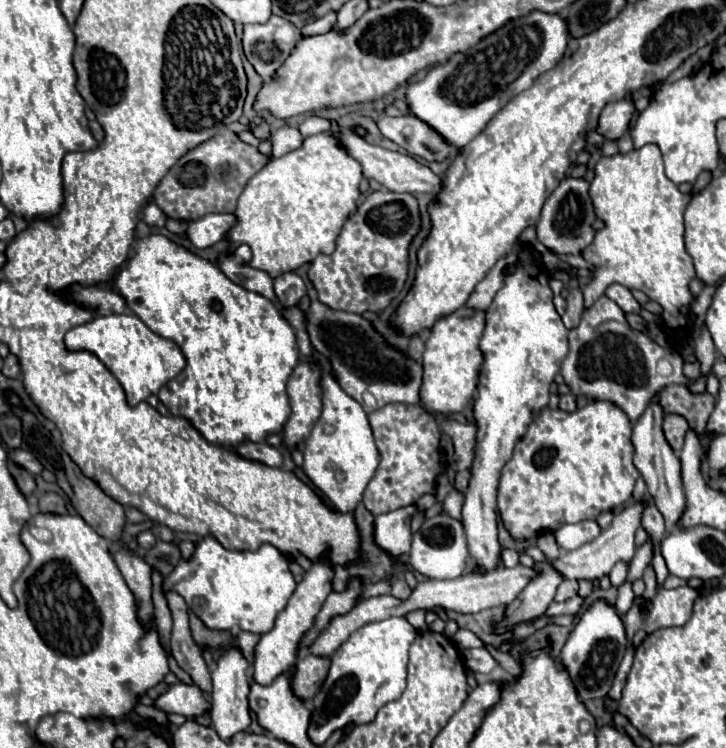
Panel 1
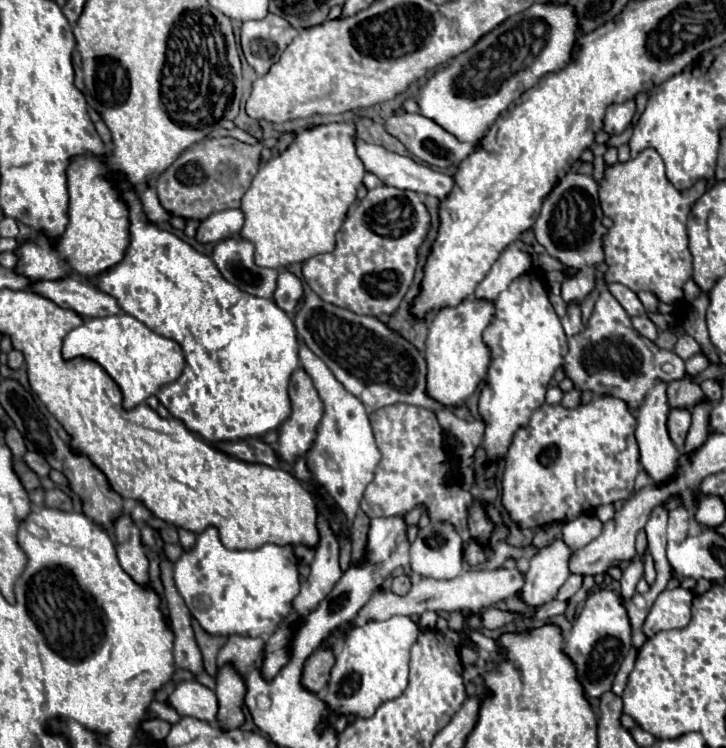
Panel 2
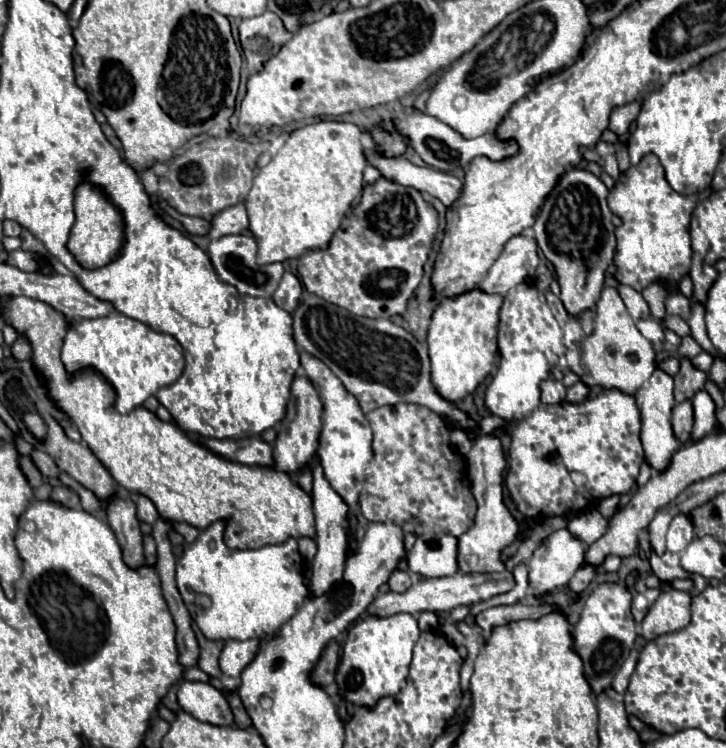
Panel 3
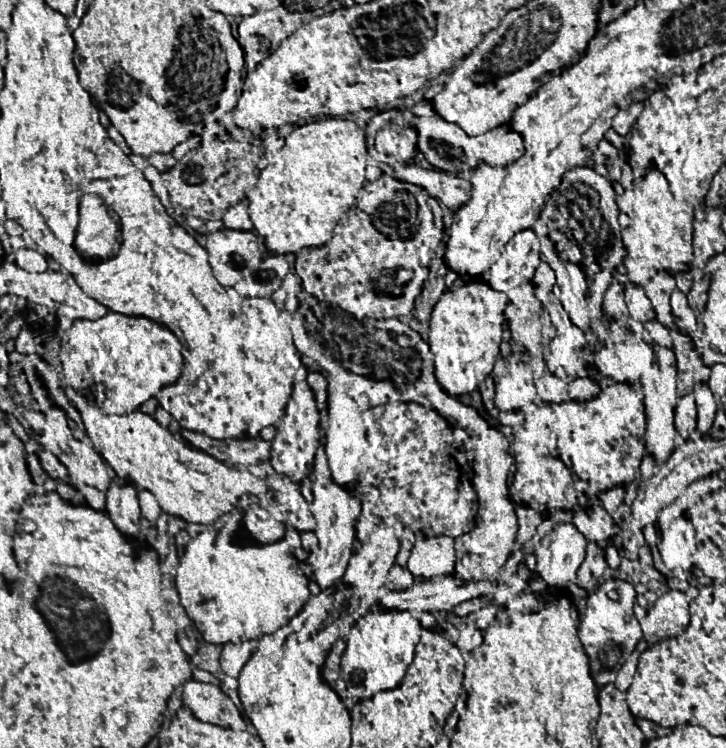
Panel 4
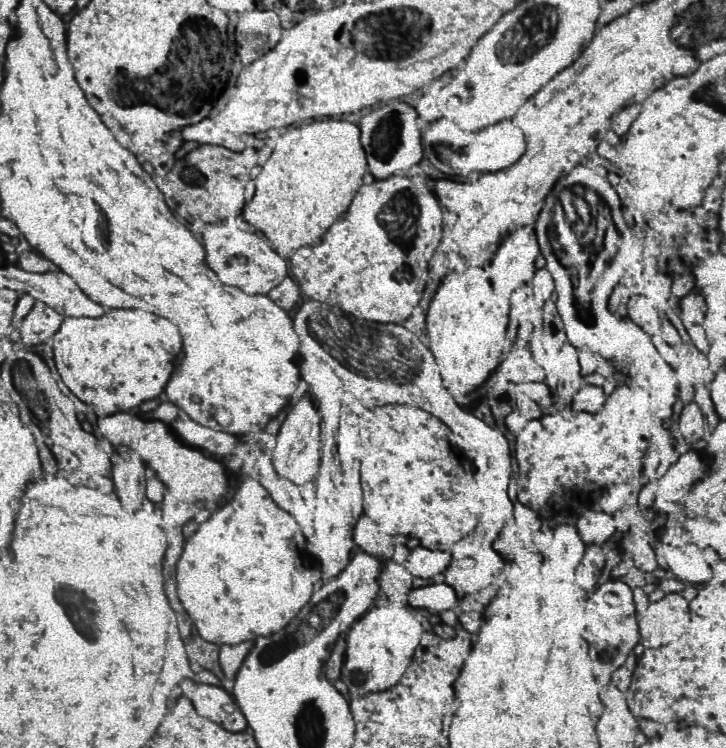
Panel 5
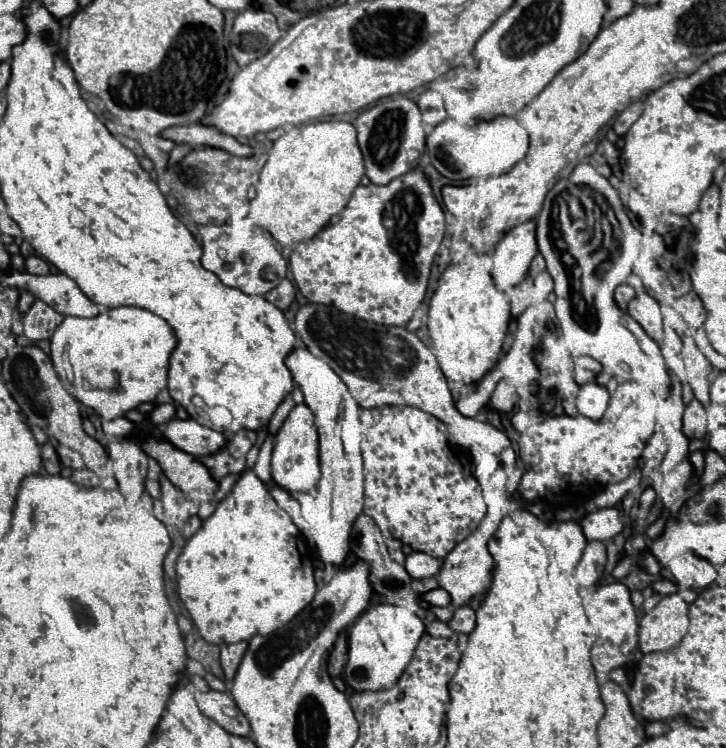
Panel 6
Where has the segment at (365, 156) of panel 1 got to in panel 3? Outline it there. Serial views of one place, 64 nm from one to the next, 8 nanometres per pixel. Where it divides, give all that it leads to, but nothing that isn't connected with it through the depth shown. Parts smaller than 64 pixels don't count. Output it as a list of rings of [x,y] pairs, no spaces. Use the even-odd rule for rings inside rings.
[[[366,150],[366,158],[386,178],[402,186],[412,186],[418,192],[426,192],[438,198],[444,206],[452,206],[460,198],[462,180],[448,172],[434,170],[430,166],[416,166],[406,158],[384,158],[376,150]]]

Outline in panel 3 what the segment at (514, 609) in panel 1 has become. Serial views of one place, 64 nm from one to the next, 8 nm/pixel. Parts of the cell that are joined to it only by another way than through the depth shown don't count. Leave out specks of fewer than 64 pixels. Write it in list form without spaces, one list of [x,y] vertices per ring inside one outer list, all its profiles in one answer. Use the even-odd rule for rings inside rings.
[[[568,528],[552,532],[532,554],[530,566],[530,586],[534,592],[546,594],[568,584],[574,572],[584,562],[584,544]]]

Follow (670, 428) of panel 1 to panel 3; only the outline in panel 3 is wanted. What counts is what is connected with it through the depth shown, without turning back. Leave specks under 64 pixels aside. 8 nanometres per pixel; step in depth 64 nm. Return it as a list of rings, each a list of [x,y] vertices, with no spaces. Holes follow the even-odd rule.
[[[684,400],[684,404],[676,404],[672,410],[672,428],[680,442],[688,442],[692,438],[692,424],[694,424],[692,402]]]

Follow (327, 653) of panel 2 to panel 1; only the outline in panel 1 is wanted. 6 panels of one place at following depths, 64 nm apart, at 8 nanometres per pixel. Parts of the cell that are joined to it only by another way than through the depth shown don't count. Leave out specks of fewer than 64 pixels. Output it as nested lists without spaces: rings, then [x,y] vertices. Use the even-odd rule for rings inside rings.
[[[306,654],[296,662],[292,688],[302,700],[312,700],[316,696],[316,692],[320,690],[320,684],[324,682],[324,676],[328,676],[328,664],[330,664],[330,658],[312,656],[312,654]]]

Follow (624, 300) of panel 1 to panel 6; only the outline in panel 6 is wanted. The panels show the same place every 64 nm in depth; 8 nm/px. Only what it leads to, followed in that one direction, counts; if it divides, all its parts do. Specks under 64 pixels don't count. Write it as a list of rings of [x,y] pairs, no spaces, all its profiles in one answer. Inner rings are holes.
[[[642,292],[642,294],[638,294],[630,304],[628,304],[628,314],[644,328],[644,332],[652,338],[652,340],[656,340],[656,342],[660,342],[662,340],[662,314],[660,314],[660,306],[658,306],[658,302],[650,296],[650,294],[646,294],[646,292]]]

